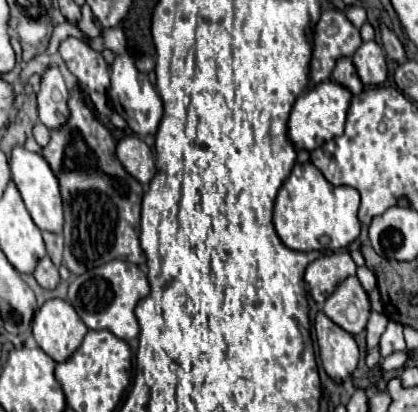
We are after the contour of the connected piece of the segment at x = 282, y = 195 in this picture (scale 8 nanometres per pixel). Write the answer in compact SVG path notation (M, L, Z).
M295 163L291 175L277 193L273 225L283 245L293 251L337 251L359 237L361 225L357 211L359 193L355 189L331 185L311 163Z

